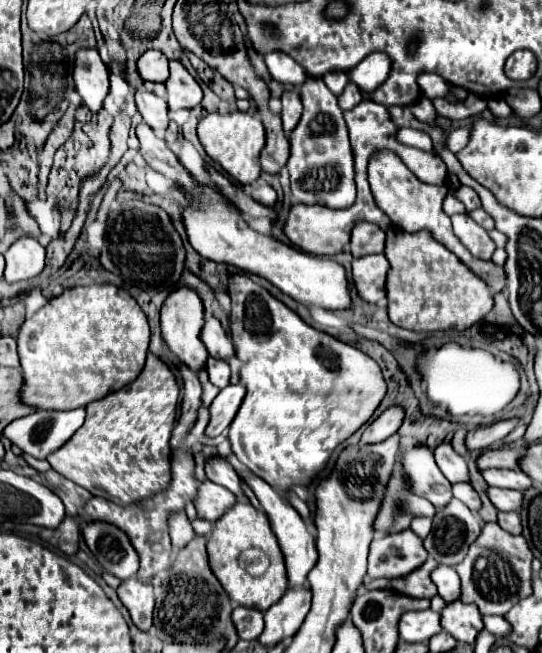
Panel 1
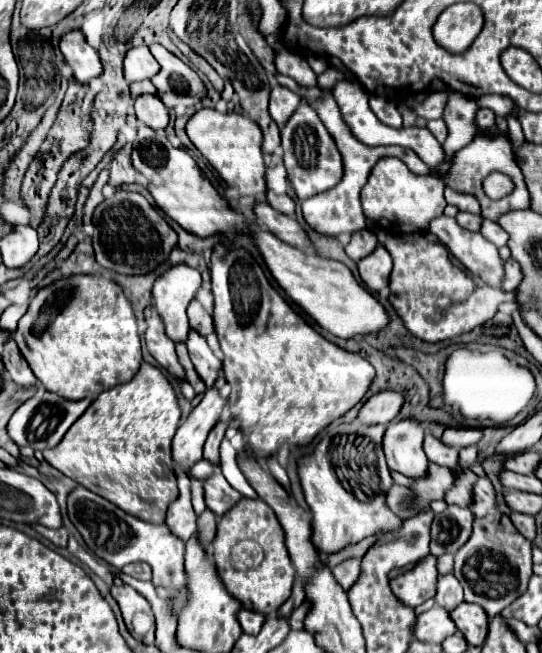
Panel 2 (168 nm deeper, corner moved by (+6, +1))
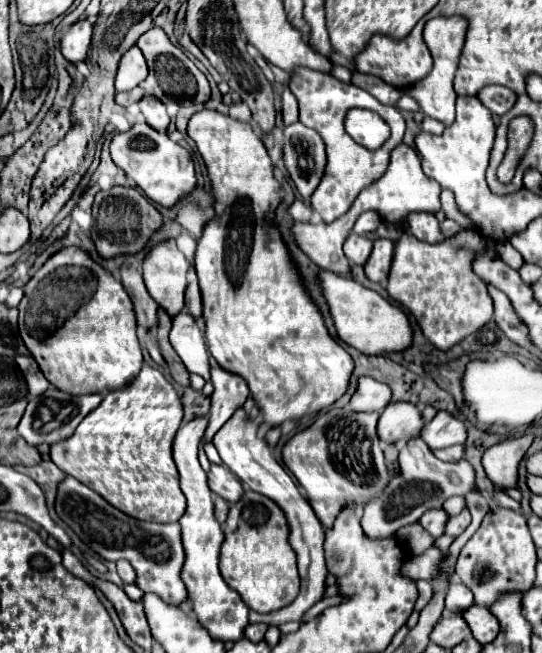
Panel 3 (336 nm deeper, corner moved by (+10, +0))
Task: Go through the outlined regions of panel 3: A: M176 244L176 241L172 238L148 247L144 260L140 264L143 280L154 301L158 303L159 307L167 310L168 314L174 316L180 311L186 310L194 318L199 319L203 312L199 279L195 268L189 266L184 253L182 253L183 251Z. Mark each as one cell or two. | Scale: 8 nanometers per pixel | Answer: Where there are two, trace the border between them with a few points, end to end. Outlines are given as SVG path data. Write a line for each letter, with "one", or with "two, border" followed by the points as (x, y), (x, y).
A: two, border (189, 266), (186, 272), (183, 309)

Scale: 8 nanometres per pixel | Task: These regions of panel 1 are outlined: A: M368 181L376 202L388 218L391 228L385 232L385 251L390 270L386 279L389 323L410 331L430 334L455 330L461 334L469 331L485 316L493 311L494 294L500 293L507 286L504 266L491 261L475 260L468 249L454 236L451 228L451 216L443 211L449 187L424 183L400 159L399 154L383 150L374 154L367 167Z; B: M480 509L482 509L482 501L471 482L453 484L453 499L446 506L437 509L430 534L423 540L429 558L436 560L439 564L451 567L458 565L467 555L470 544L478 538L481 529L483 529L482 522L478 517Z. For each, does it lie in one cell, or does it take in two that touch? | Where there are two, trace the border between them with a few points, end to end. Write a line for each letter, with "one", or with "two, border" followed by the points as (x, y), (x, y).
A: two, border (392, 227), (394, 226), (407, 232), (426, 231), (475, 272), (493, 294)
B: two, border (453, 498), (461, 500), (477, 515)

